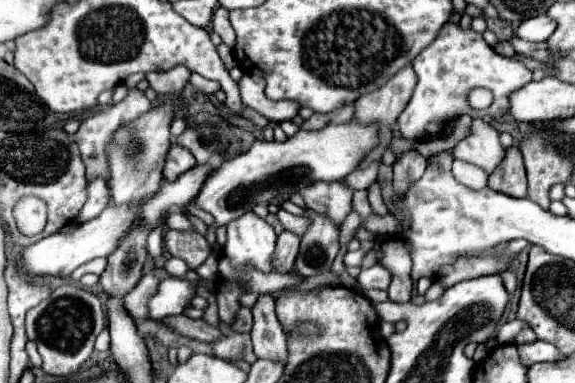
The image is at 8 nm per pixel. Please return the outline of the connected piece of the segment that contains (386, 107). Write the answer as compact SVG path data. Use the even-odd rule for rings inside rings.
M410 64L410 66L404 66L400 70L400 74L394 74L394 78L390 78L390 82L386 82L384 86L380 86L374 92L356 100L354 118L364 122L364 124L380 122L380 128L382 128L378 150L370 152L358 168L366 168L372 160L382 158L382 152L392 138L390 136L390 126L396 122L400 112L406 108L406 104L410 100L410 94L414 92L416 82L418 82L418 78L416 78L414 68Z

